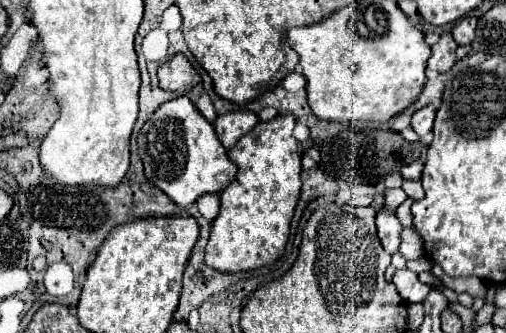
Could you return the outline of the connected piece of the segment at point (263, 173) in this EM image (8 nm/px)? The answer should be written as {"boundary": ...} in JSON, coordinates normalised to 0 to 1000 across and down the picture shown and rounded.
{"boundary":[[[551,342],[532,366],[512,366],[492,402],[472,414],[468,432],[449,456],[457,486],[464,486],[472,505],[464,535],[468,553],[453,553],[433,583],[437,631],[421,667],[417,715],[405,745],[409,799],[433,817],[472,817],[472,811],[500,811],[536,793],[555,769],[567,733],[571,673],[595,571],[595,456],[591,456],[591,426],[579,414],[579,384],[583,384],[583,348]]]}

